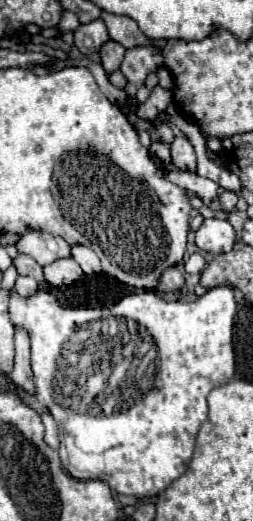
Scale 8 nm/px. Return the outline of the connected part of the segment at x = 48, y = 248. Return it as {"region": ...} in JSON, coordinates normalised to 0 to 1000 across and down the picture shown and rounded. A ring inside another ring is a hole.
{"region":[[[111,441],[87,449],[63,464],[63,476],[71,484],[126,491],[158,511],[277,491],[277,468],[253,457],[158,441]]]}

